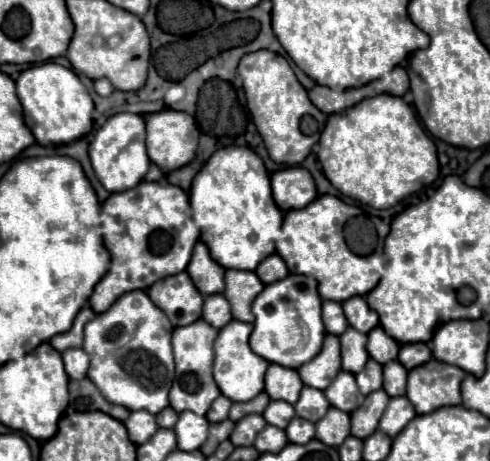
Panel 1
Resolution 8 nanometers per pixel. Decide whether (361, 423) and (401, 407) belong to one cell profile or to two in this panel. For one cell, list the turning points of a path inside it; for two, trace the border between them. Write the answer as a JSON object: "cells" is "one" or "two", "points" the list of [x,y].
{"cells":"two","points":[[377,430],[380,419],[382,418],[385,408],[388,406],[388,403],[390,402],[391,398]]}

